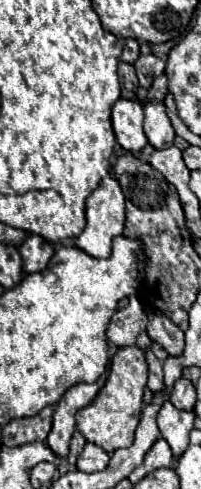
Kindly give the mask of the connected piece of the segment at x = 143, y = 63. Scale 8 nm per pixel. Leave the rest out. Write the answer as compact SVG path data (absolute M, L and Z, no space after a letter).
M141 54L133 66L135 66L141 88L149 88L153 84L153 80L157 76L161 76L163 70L165 70L165 62L161 58L153 56L153 54L149 54L149 56Z

